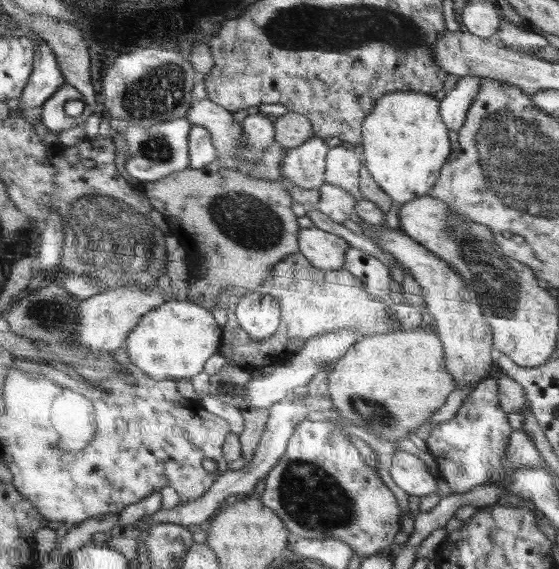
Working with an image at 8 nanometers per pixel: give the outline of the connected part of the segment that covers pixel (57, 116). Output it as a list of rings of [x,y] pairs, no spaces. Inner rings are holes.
[[[68,83],[64,84],[50,99],[42,106],[41,122],[46,126],[49,132],[60,133],[62,130],[74,128],[85,121],[86,115],[91,112],[89,107],[86,107],[84,115],[72,117],[64,112],[64,104],[70,100],[83,100],[82,93]]]

